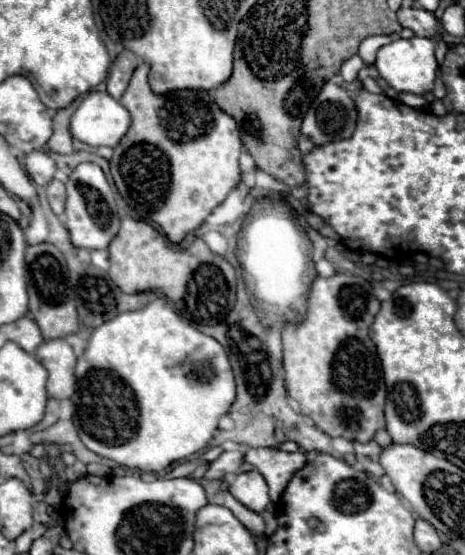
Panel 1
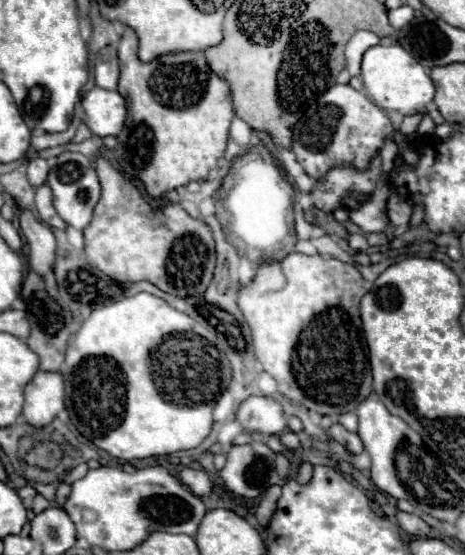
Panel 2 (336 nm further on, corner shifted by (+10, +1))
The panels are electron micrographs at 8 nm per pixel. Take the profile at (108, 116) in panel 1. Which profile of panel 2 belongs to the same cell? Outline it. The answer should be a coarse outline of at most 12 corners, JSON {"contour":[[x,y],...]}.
{"contour":[[93,87],[81,99],[97,137],[123,129],[127,107],[117,91]]}

